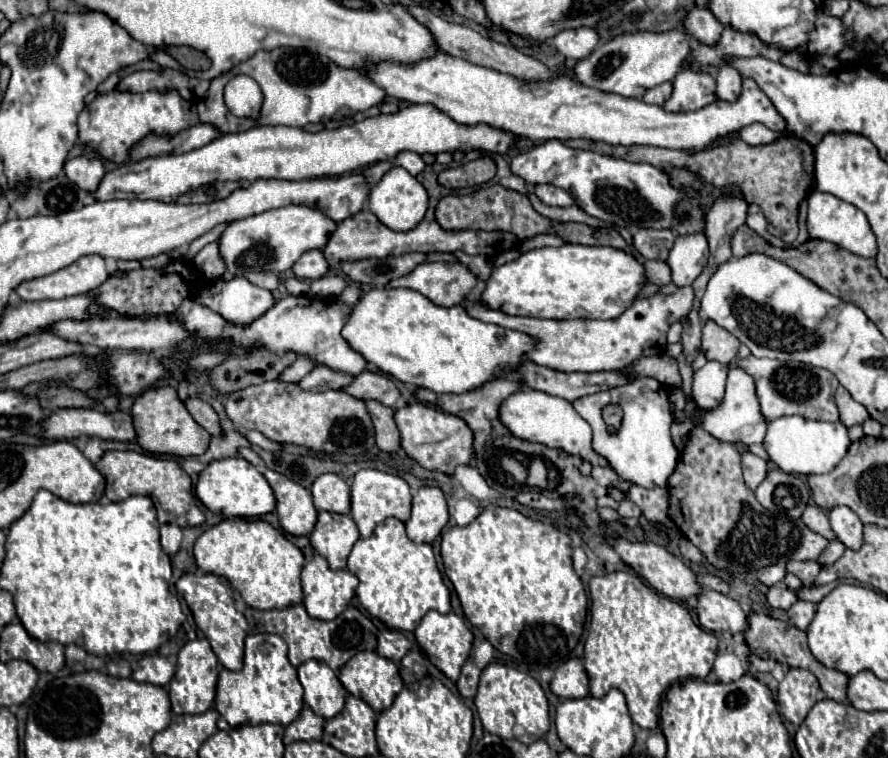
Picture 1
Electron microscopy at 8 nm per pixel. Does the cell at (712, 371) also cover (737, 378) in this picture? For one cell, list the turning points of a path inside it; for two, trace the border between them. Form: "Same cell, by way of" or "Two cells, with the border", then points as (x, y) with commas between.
Two cells, with the border (703, 412), (705, 410), (716, 410), (721, 405), (721, 402), (723, 401), (725, 395), (726, 379), (730, 365)

